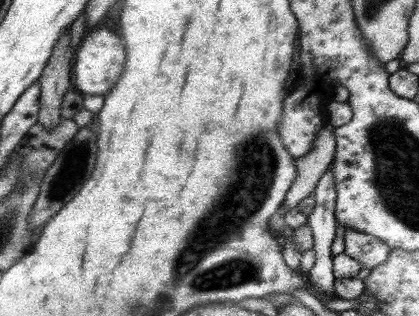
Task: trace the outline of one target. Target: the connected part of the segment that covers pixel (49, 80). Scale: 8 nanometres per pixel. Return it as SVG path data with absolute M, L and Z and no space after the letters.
M71 27L56 42L46 68L39 77L41 89L40 111L37 123L52 130L61 122L61 103L65 93L74 87L70 60L74 52L70 48Z

